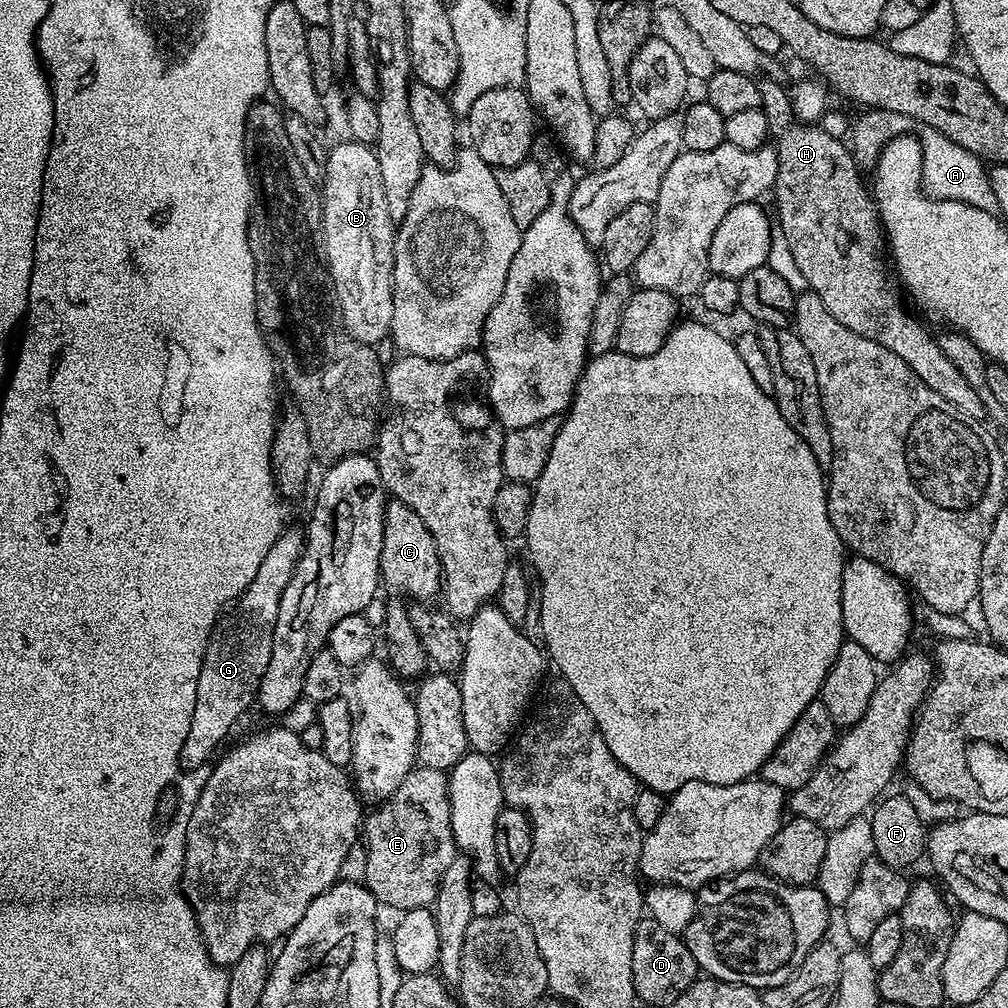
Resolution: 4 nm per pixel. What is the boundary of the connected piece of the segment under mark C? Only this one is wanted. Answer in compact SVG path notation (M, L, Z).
M389 499L384 514L384 537L382 538L380 578L383 591L389 592L386 608L386 618L382 633L388 639L387 663L397 677L419 677L425 671L426 655L423 644L408 617L409 605L404 605L404 596L409 596L412 602L424 602L427 596L441 591L442 577L440 574L440 559L434 538L430 530L426 530L426 522L410 510L401 500Z

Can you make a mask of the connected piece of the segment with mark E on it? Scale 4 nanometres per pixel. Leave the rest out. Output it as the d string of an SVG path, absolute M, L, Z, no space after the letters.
M417 766L377 812L367 813L362 824L362 840L368 843L362 883L383 907L427 908L436 901L438 882L458 854L451 830L448 780L448 772Z

